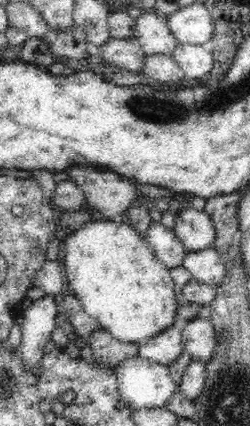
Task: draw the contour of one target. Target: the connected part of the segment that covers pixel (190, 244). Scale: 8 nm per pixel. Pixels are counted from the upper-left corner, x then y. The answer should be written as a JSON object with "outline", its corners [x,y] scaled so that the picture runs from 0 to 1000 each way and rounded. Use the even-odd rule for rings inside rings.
{"outline":[[[756,477],[732,479],[704,502],[692,542],[756,594],[844,582],[864,556],[848,512],[820,495],[772,491]]]}

